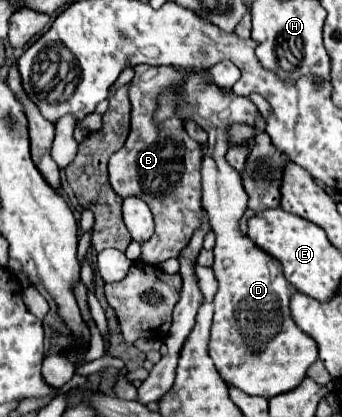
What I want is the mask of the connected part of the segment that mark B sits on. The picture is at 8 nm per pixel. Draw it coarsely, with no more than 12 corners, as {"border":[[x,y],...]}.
{"border":[[138,64],[132,128],[110,184],[142,198],[154,234],[142,264],[176,258],[200,218],[202,148],[152,120],[170,66]]}

